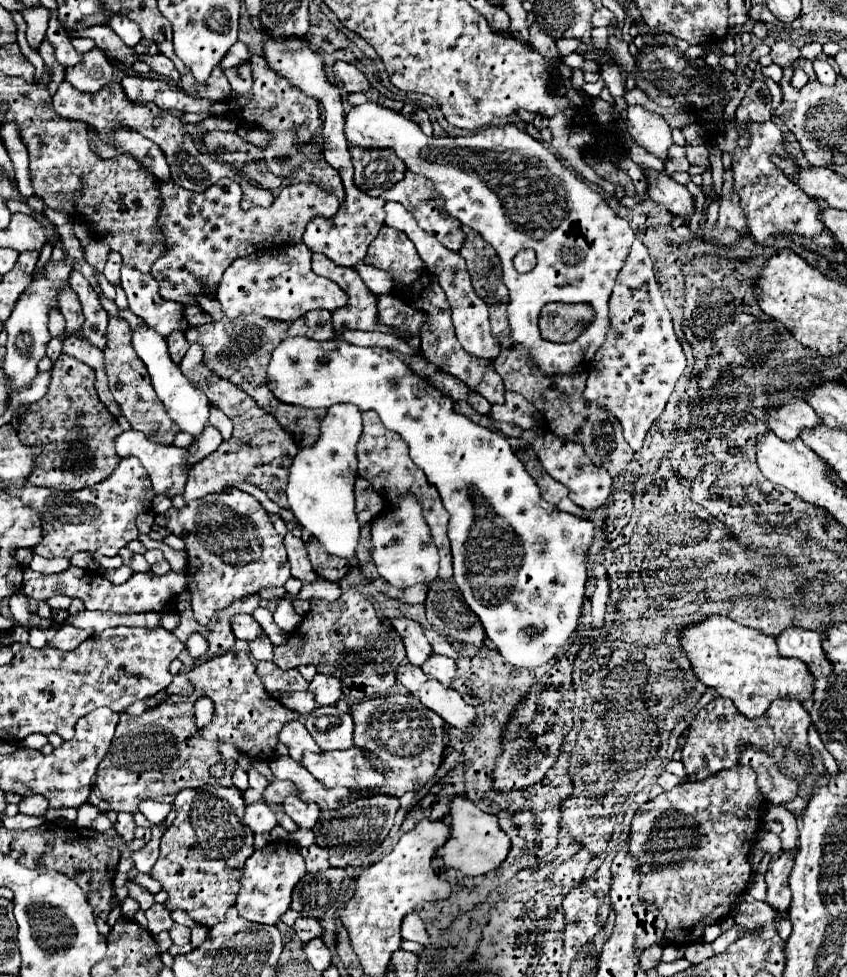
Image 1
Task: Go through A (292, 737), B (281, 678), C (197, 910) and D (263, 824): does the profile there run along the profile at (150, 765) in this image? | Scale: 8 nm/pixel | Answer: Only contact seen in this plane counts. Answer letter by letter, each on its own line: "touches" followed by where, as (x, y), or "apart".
A: touches (283, 728)
B: touches (261, 680)
C: touches (200, 787)
D: apart

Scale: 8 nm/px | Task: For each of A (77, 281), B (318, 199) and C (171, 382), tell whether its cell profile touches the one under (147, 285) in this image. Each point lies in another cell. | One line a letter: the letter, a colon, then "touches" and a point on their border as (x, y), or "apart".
A: apart
B: touches (160, 293)
C: touches (156, 332)

